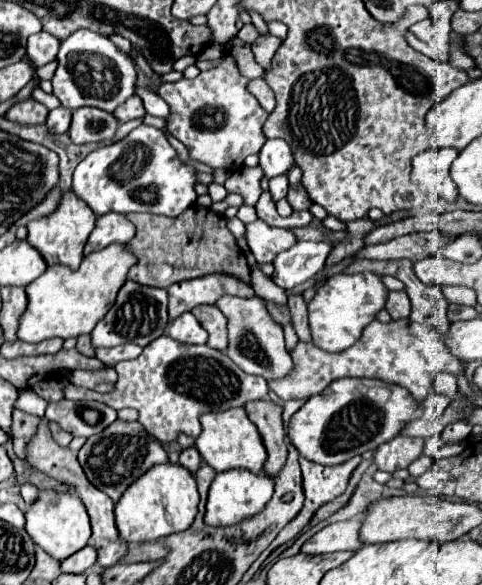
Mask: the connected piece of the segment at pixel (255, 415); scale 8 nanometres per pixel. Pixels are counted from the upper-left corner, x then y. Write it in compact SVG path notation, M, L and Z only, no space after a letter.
M251 401L247 403L247 415L257 425L265 449L267 449L267 463L263 473L271 479L279 475L283 463L287 461L287 445L285 445L285 429L281 419L281 407L273 401Z

